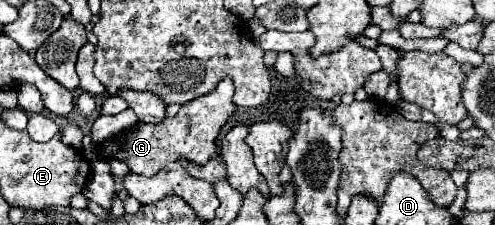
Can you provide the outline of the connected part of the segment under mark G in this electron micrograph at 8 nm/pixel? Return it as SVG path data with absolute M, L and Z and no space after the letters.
M225 78L207 96L195 98L193 102L183 104L177 116L167 118L161 124L137 122L131 128L107 138L101 146L95 148L97 160L125 162L131 172L143 174L143 176L153 176L159 170L163 170L165 164L177 162L177 160L205 164L205 160L211 160L211 156L215 154L215 140L219 136L221 126L227 122L227 118L235 110L235 104L231 98L233 98L233 82L231 78Z

